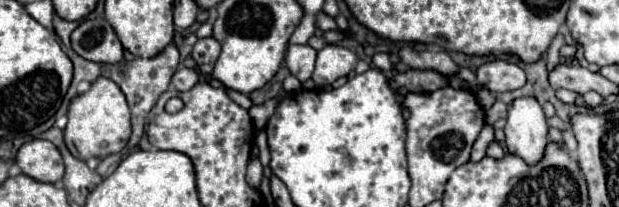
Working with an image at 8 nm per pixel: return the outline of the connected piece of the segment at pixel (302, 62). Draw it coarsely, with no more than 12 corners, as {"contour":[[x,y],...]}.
{"contour":[[289,45],[285,65],[301,83],[311,79],[317,51]]}

